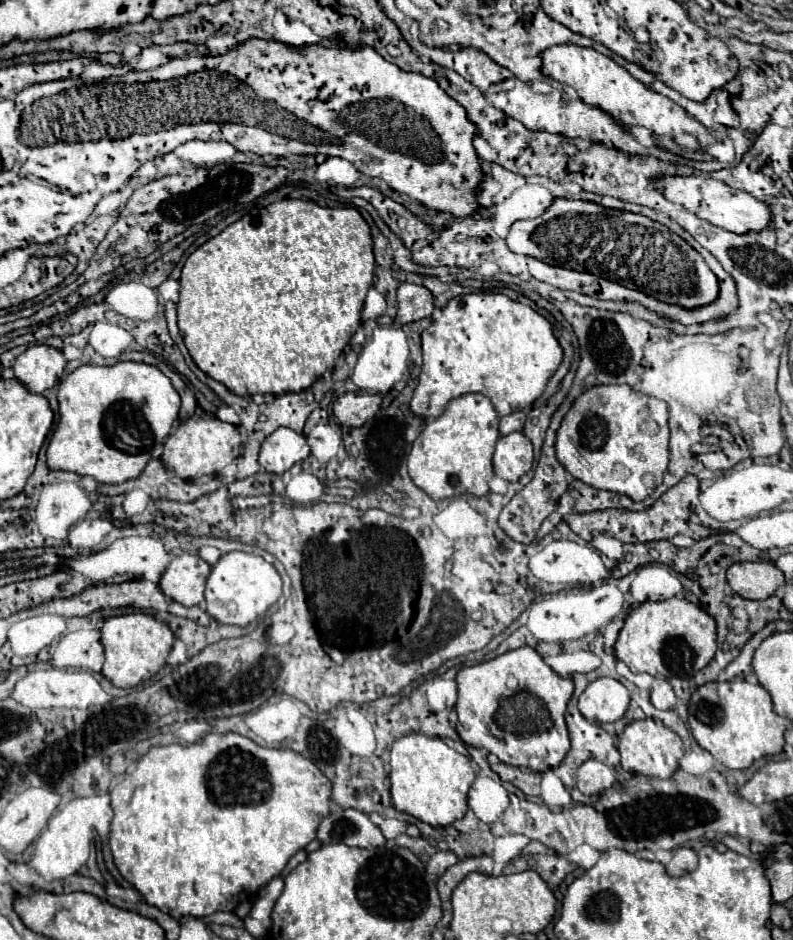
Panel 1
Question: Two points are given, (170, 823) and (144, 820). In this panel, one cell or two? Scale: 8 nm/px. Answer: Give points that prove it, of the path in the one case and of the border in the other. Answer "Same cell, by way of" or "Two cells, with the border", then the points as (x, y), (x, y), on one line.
Same cell, by way of (157, 826)

